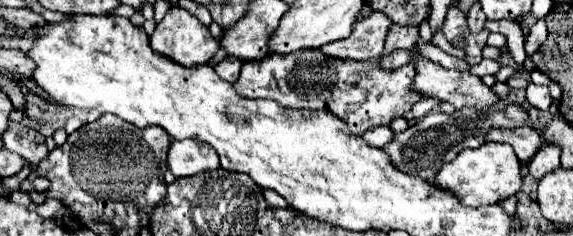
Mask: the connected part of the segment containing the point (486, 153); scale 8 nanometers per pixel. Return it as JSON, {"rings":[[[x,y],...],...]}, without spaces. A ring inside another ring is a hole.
{"rings":[[[483,144],[475,150],[465,150],[457,154],[457,158],[445,164],[439,174],[435,176],[435,184],[453,192],[465,206],[489,206],[497,204],[521,190],[523,176],[521,176],[521,162],[517,160],[513,148],[507,144]]]}

